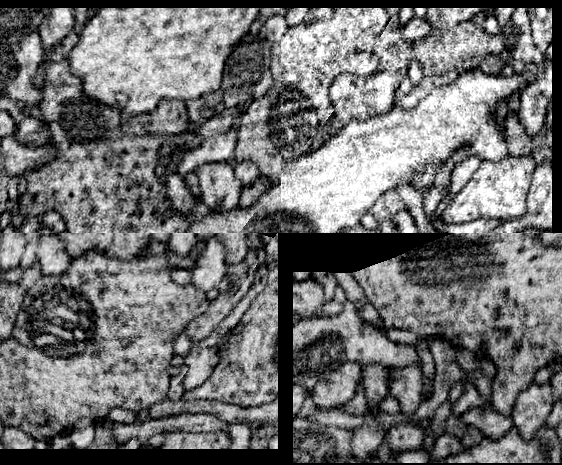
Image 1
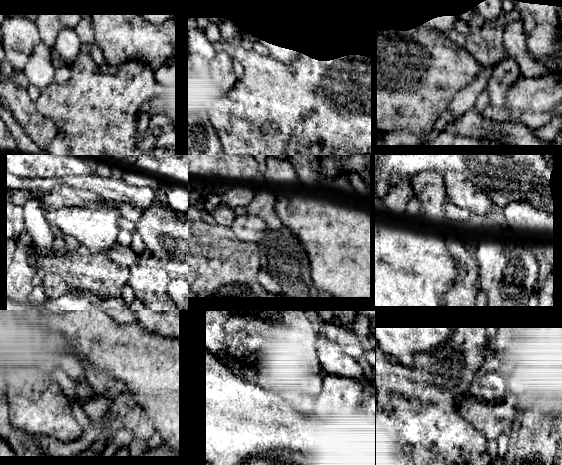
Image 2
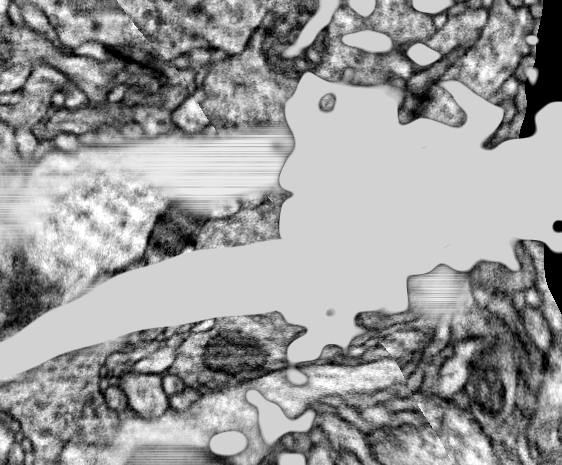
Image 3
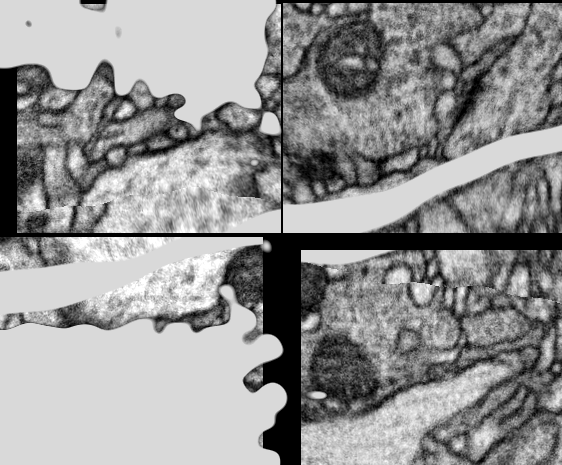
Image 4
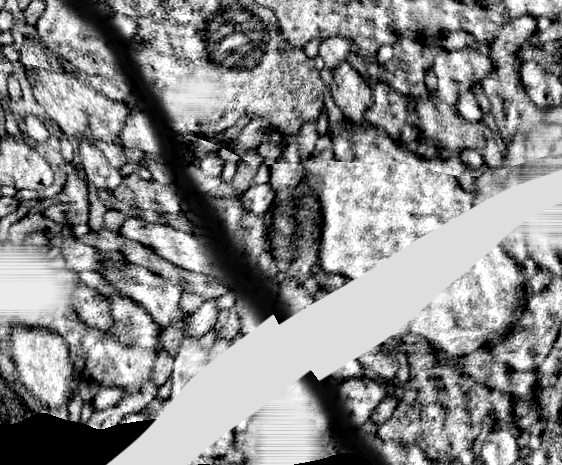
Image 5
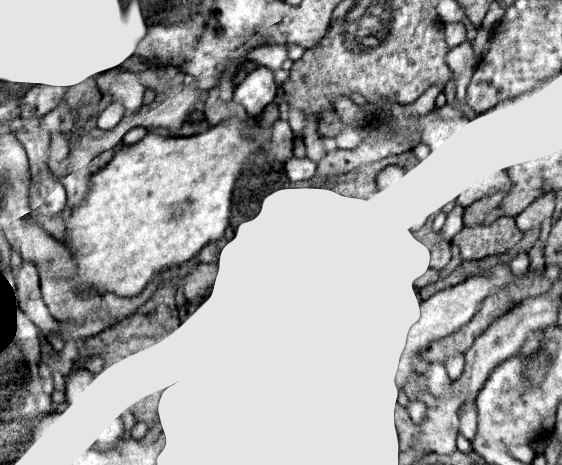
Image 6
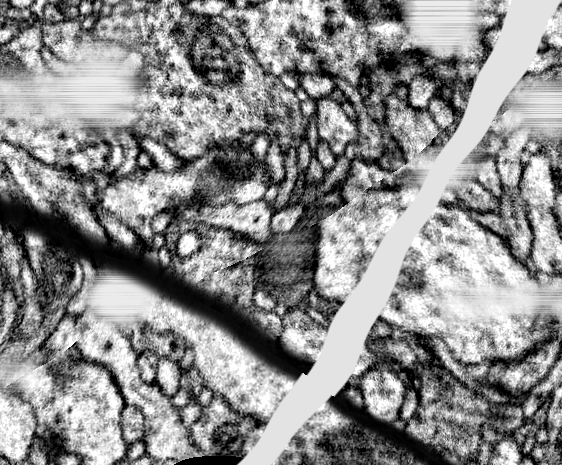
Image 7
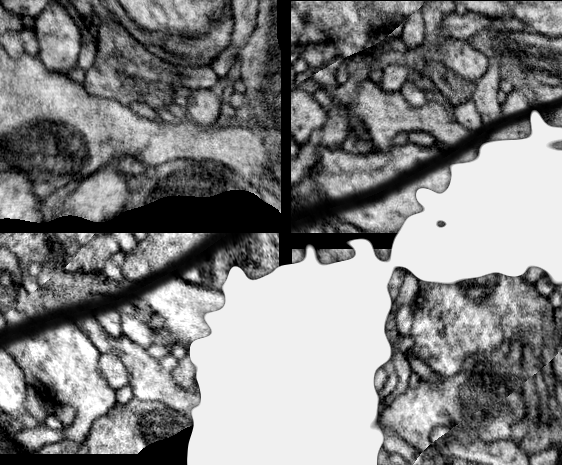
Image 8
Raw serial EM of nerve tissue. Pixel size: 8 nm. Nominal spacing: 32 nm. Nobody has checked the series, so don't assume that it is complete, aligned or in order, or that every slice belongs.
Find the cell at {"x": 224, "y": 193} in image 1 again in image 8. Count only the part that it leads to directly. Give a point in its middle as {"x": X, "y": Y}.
{"x": 57, "y": 34}

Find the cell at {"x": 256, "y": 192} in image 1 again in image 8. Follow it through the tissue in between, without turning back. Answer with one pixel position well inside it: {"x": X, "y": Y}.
{"x": 11, "y": 42}

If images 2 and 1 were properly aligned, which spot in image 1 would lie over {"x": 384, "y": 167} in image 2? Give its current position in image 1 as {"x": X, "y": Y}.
{"x": 423, "y": 365}

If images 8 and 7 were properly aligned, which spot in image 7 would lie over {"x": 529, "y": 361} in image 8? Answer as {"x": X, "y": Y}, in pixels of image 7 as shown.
{"x": 275, "y": 148}

